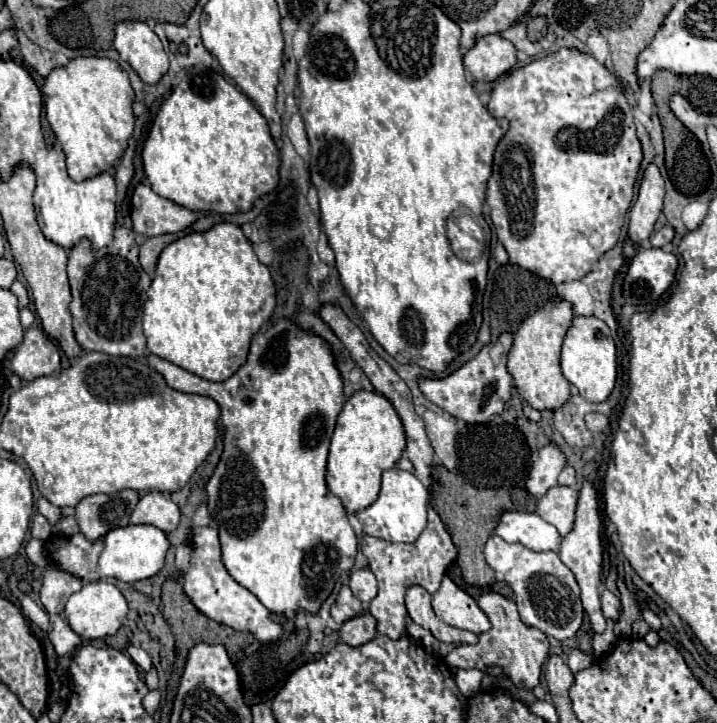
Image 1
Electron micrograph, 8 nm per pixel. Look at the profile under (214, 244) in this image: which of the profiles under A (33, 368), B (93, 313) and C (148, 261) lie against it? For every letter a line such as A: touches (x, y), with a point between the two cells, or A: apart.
A: apart
B: touches (142, 316)
C: touches (161, 252)

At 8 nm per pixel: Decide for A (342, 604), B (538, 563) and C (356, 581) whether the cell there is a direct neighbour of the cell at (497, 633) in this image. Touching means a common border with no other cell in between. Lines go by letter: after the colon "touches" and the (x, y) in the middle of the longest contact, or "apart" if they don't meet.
A: apart
B: touches (532, 625)
C: apart

